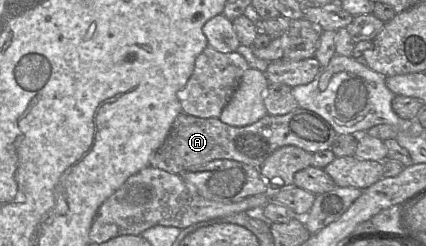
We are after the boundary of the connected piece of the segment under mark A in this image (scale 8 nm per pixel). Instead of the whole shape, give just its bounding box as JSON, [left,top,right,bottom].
[149,107,336,174]

